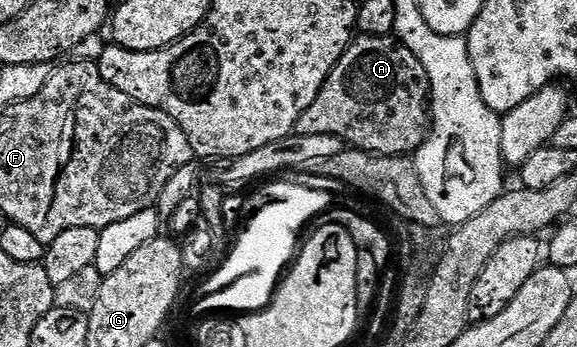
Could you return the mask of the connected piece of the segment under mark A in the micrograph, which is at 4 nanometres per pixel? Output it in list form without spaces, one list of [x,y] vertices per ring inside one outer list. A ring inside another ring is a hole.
[[[358,37],[327,76],[315,104],[299,116],[296,133],[307,136],[339,136],[350,147],[372,154],[409,156],[418,150],[431,133],[431,95],[429,77],[415,52],[396,37]]]

